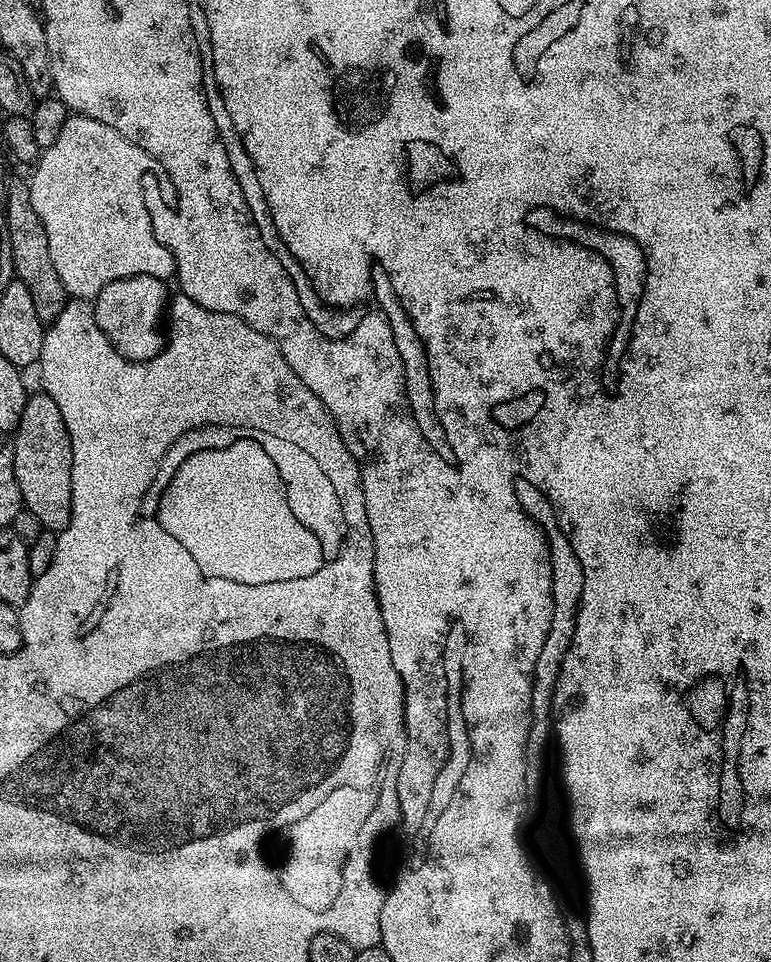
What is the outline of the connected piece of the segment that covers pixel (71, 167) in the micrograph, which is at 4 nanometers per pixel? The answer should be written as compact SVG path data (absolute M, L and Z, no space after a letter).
M72 114L66 126L62 126L54 146L41 151L34 171L30 179L34 210L38 210L42 226L46 226L50 259L69 297L91 301L108 283L132 275L153 275L165 282L175 277L176 260L158 235L158 228L156 232L152 225L152 212L144 197L144 176L164 176L164 167L150 153L130 142L130 138L122 138L122 134L106 122Z

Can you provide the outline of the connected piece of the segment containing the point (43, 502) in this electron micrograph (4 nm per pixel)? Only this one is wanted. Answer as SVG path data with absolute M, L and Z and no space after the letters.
M43 390L29 395L26 406L22 410L22 418L18 422L12 440L14 454L14 478L18 482L18 490L23 507L34 518L38 518L41 529L59 533L70 522L72 517L72 447L70 434L66 430L66 422L62 422L62 410Z

